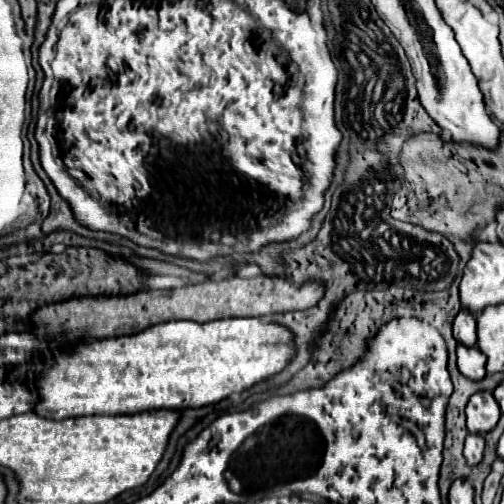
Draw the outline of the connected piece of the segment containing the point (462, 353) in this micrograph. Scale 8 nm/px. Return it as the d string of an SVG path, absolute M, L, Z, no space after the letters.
M457 347L457 367L465 377L471 381L481 381L485 379L485 355L477 347Z

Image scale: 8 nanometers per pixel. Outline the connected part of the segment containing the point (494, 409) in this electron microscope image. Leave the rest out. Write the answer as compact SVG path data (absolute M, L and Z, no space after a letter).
M481 391L469 399L467 405L467 429L475 435L489 433L501 417L501 409L493 399L493 393Z

